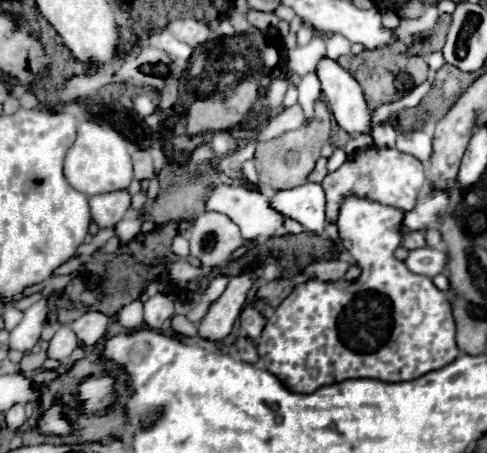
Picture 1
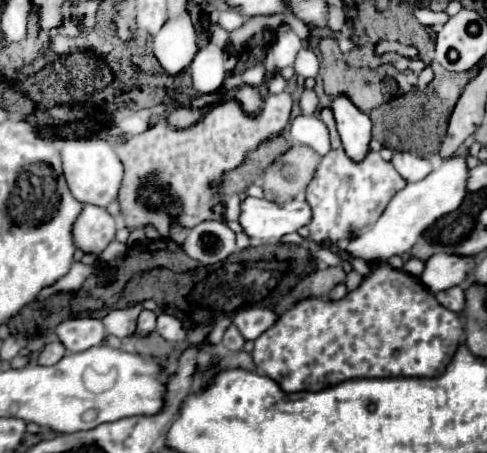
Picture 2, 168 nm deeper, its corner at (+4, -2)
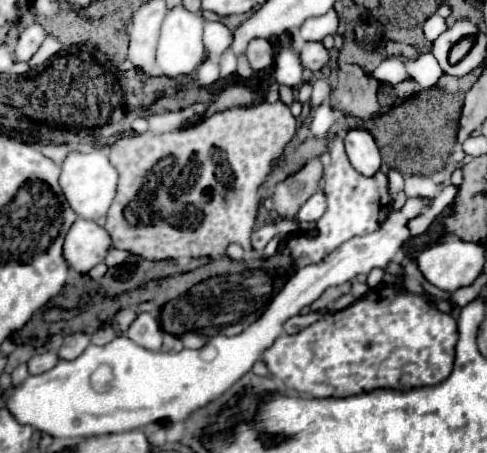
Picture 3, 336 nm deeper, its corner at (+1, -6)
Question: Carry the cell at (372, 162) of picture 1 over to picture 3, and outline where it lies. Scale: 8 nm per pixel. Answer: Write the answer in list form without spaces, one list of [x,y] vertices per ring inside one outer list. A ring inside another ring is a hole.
[[[330,144],[330,154],[332,154],[332,162],[324,170],[324,188],[322,188],[324,194],[316,192],[314,196],[310,196],[306,200],[306,204],[298,210],[298,214],[294,214],[290,218],[292,222],[316,222],[324,214],[318,220],[318,228],[316,228],[318,234],[314,234],[314,236],[304,234],[304,236],[294,236],[288,240],[288,250],[290,250],[296,266],[306,266],[306,264],[324,260],[324,256],[328,256],[332,250],[342,246],[346,240],[350,240],[354,236],[364,236],[364,234],[370,234],[372,230],[376,230],[380,226],[380,222],[384,222],[384,218],[390,214],[392,198],[388,192],[386,174],[382,170],[378,170],[374,176],[364,176],[364,174],[356,172],[352,168],[352,164],[348,162],[342,146]]]

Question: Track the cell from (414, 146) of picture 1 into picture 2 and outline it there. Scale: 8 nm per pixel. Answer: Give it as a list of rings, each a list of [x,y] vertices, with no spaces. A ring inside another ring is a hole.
[[[395,152],[391,164],[401,174],[401,178],[407,182],[423,180],[433,170],[433,162],[429,158],[421,158],[421,156],[409,154],[409,152]]]

